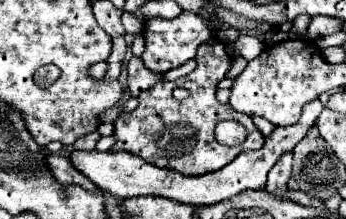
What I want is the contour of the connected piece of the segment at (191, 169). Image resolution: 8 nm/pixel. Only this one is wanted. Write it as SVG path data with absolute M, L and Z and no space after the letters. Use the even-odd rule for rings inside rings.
M210 39L198 47L196 53L196 73L194 79L186 85L186 89L192 93L184 101L176 101L170 91L170 83L164 81L162 85L154 85L154 89L146 89L146 93L140 93L140 105L138 109L130 113L122 113L118 117L116 125L116 139L118 143L112 147L112 151L126 151L132 155L142 157L144 161L156 165L174 169L182 175L204 175L222 169L230 161L234 161L242 151L260 149L264 145L264 135L258 131L258 127L252 123L248 115L240 115L230 105L222 105L216 99L216 79L210 73L204 71L228 71L232 67L230 57L226 57L226 45L220 39ZM218 121L238 121L246 127L248 135L242 145L228 147L220 145L214 137L214 127Z

